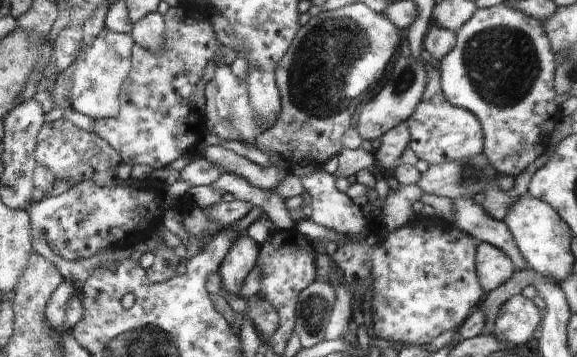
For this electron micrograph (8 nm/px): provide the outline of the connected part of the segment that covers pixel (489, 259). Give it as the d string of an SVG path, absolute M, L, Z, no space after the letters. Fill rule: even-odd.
M481 243L476 250L476 271L483 298L494 288L505 284L515 272L512 260L491 243Z

